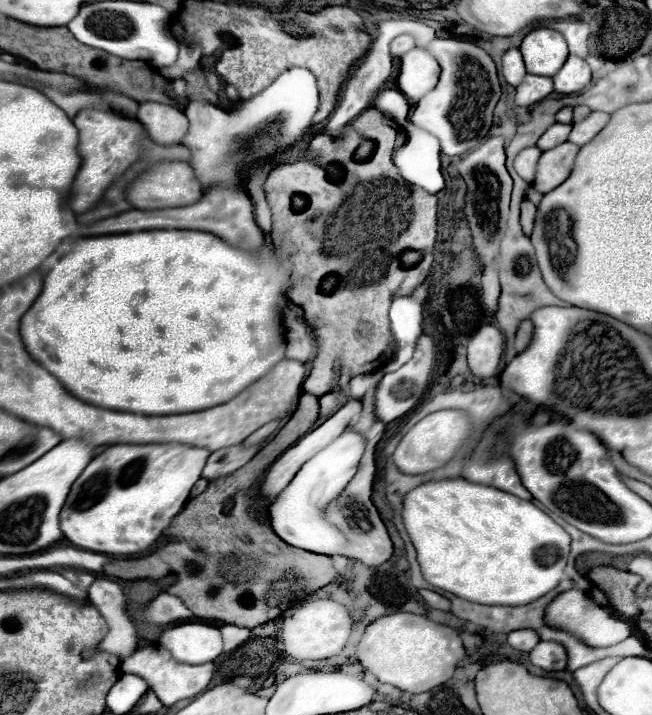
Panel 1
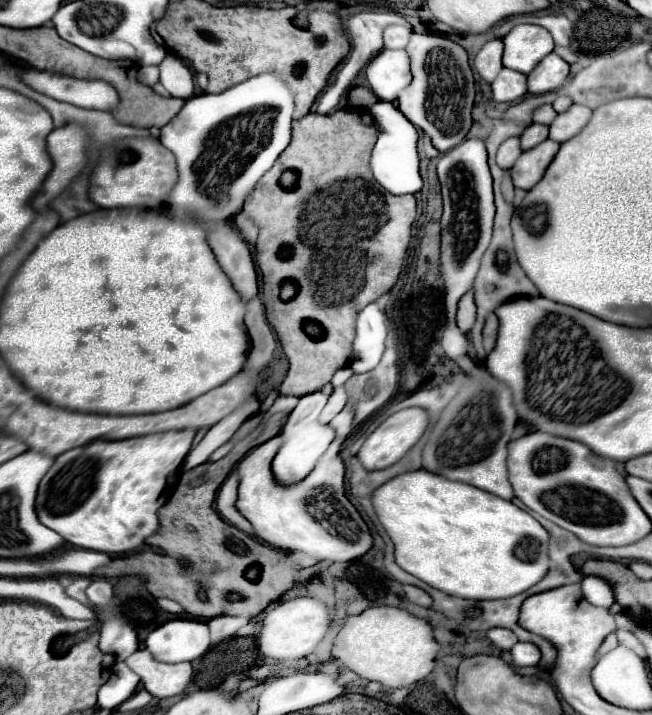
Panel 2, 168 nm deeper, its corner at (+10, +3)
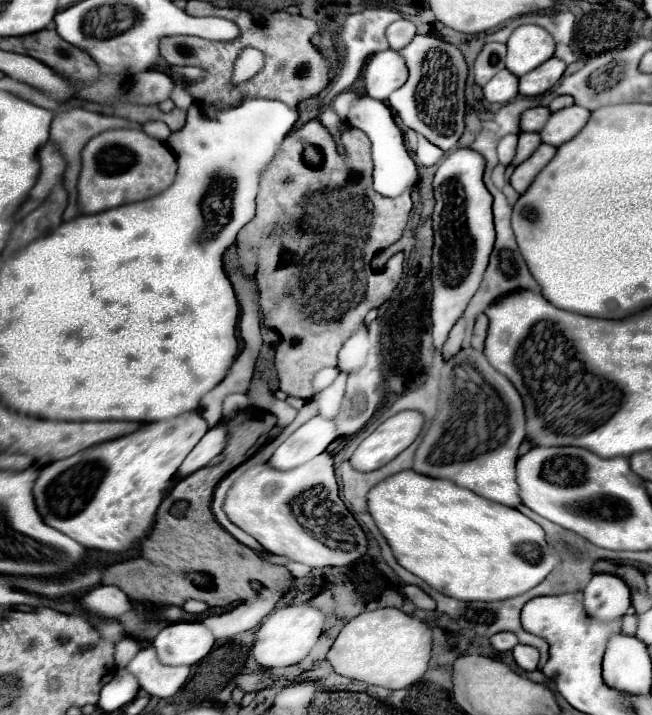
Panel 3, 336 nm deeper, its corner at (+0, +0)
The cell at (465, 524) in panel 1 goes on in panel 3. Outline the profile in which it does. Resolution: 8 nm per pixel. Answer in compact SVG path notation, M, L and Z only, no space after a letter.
M414 469L394 473L368 491L368 511L388 541L396 561L432 589L460 601L498 601L536 587L558 565L544 539L544 529L518 509L492 503L446 479L420 475Z

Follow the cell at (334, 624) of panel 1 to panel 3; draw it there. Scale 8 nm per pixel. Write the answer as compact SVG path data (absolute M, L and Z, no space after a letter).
M308 603L288 605L288 607L282 607L278 611L270 613L262 621L262 625L256 631L256 639L254 639L250 653L256 659L256 663L264 669L296 665L298 661L302 661L308 655L308 651L314 647L314 643L318 641L322 631L324 631L324 613L320 609L314 609Z

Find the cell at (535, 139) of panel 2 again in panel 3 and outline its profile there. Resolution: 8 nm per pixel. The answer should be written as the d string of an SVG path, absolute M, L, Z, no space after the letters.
M520 133L520 135L518 135L516 155L514 155L510 167L516 167L516 165L520 165L522 161L526 161L526 159L536 151L536 147L538 147L540 143L542 143L542 141L540 141L540 135L538 135L538 133Z

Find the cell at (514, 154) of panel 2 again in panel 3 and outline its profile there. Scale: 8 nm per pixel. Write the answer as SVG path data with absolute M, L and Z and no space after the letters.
M506 135L500 139L498 143L498 159L502 165L508 165L508 161L512 161L512 155L516 153L516 137L518 135Z

